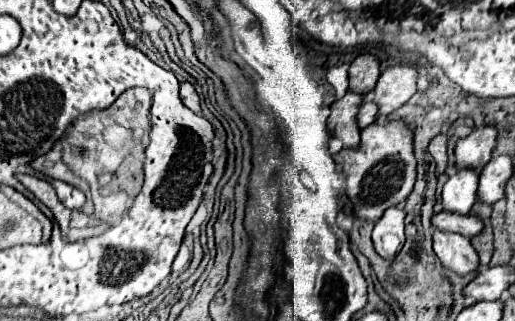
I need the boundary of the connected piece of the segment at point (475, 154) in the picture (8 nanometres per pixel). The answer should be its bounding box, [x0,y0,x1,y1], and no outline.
[456,126,496,170]

